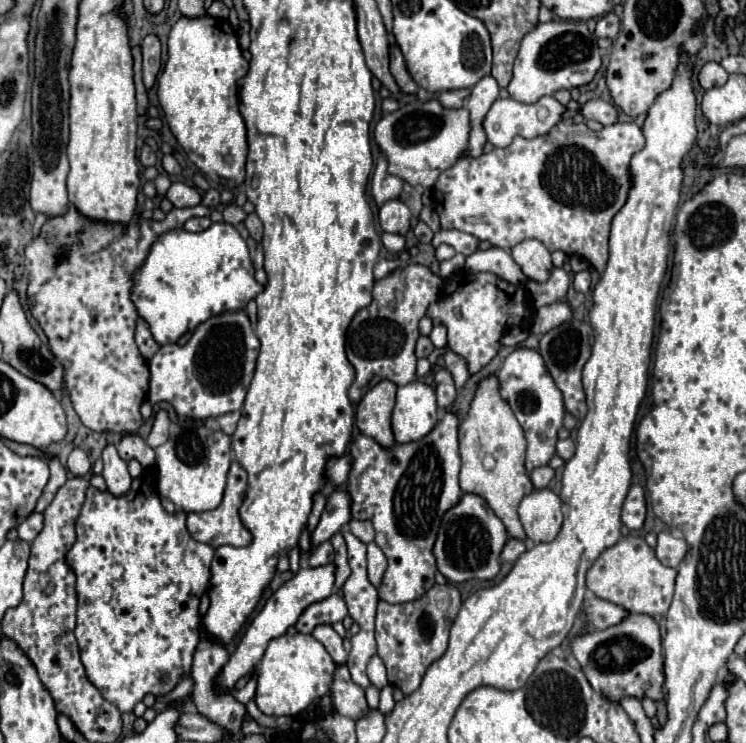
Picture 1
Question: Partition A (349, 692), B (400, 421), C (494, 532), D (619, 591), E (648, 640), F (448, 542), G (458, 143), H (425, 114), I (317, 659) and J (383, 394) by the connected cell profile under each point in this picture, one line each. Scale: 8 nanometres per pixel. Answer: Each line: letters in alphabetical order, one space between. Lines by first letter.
A
B
C F
D
E
G H
I
J

